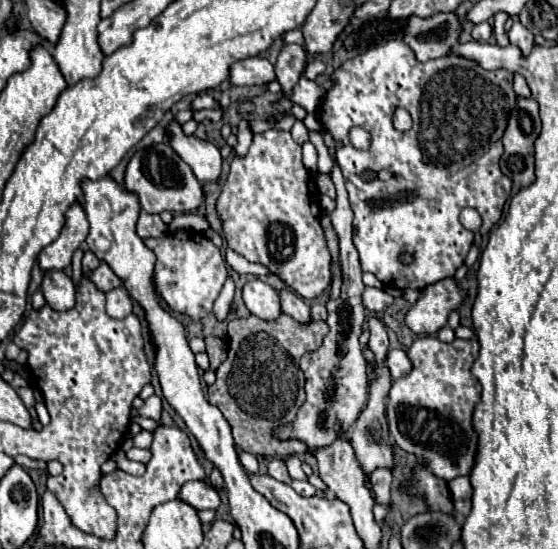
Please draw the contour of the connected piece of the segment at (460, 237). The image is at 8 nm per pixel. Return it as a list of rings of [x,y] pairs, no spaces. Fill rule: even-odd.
[[[394,39],[344,61],[338,69],[334,69],[332,81],[334,85],[326,91],[316,115],[318,121],[324,123],[326,131],[330,131],[334,141],[342,141],[344,145],[336,149],[334,157],[346,179],[346,189],[354,211],[354,245],[360,253],[362,271],[372,273],[384,285],[418,291],[430,283],[452,277],[464,263],[474,241],[472,231],[464,229],[458,221],[460,211],[464,207],[478,209],[482,217],[480,233],[488,233],[500,221],[504,203],[510,197],[512,181],[502,175],[498,161],[502,155],[502,135],[508,115],[516,105],[512,73],[506,69],[486,71],[478,63],[454,55],[420,63],[416,61],[414,51],[402,39]],[[396,107],[402,107],[412,115],[414,123],[410,131],[402,133],[394,129],[392,117]],[[352,127],[362,127],[370,133],[372,141],[366,151],[358,151],[350,143],[348,133]],[[366,169],[376,173],[390,171],[392,177],[388,181],[364,181],[362,173]],[[404,253],[410,253],[410,263],[400,259]]]

